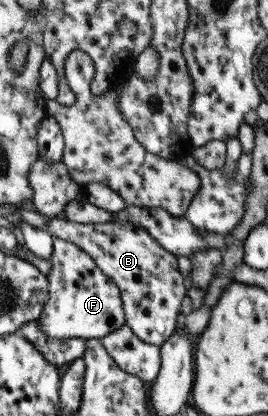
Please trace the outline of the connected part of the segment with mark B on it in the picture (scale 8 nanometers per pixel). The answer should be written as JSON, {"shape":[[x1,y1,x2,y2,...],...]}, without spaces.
{"shape":[[47,216,46,230,44,231,54,239,70,242,80,248,94,262,100,272,114,282,116,288,118,288,118,294,120,294,120,304,122,304,122,311,124,311,125,325,138,340,159,347,175,332,176,315,182,299,186,295,184,280,178,272,177,258,158,246,154,238,148,236,144,229,134,228,132,224,116,224,114,221,78,224,66,221,64,218]]}

